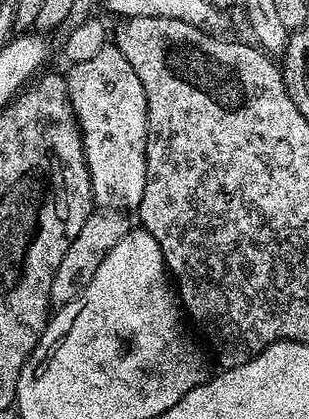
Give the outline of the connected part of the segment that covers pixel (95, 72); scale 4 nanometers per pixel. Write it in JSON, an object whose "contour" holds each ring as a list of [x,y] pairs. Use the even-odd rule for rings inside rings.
{"contour":[[[108,46],[85,62],[70,65],[66,73],[71,109],[79,119],[83,149],[89,166],[96,205],[107,210],[135,210],[145,194],[145,146],[147,145],[147,99],[141,78],[125,62],[125,54]]]}

